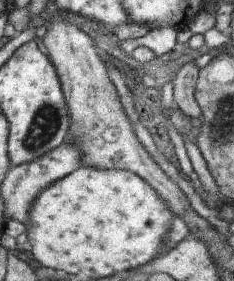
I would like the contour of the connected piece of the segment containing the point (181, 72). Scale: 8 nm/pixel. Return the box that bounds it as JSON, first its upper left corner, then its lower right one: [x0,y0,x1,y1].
[171,61,202,119]

